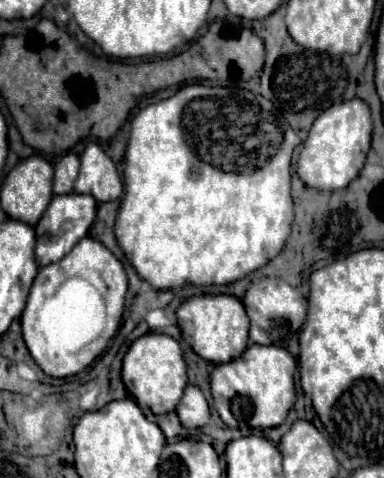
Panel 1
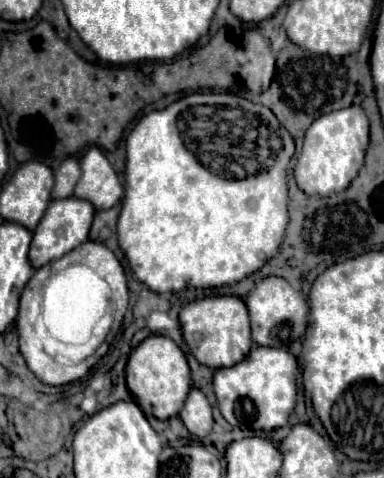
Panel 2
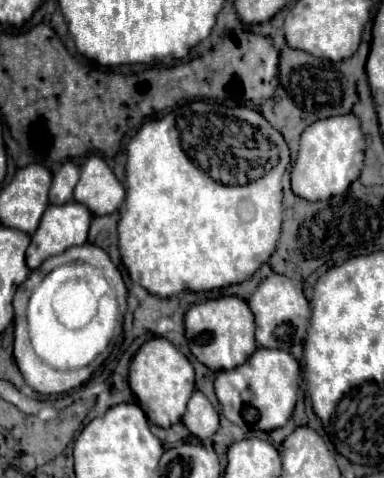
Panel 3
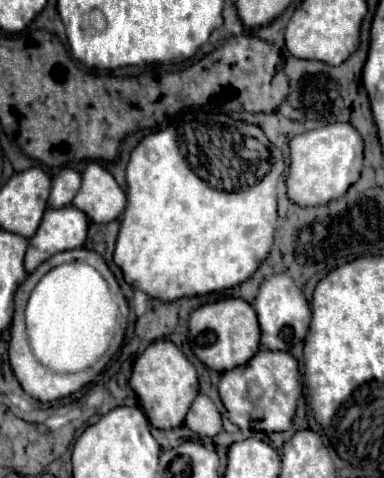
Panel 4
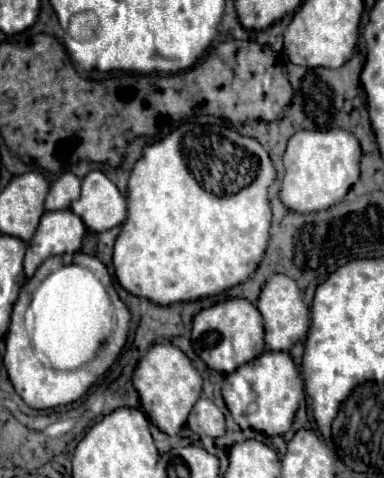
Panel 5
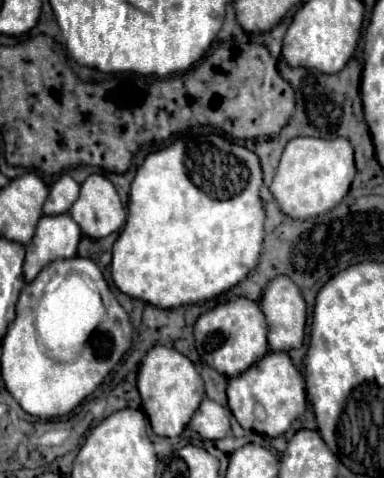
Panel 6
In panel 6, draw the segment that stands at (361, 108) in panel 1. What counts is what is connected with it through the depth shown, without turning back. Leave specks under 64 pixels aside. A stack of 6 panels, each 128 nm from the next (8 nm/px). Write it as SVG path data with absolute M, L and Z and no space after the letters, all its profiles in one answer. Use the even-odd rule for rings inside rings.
M338 136L332 140L324 138L292 138L280 158L274 182L270 192L274 194L280 210L292 218L314 218L326 214L342 202L348 194L348 188L356 176L354 166L354 148L350 140Z

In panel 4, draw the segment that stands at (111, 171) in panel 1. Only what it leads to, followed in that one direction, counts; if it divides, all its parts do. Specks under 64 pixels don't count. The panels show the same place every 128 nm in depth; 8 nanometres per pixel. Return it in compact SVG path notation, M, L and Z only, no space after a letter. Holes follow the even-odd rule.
M90 162L82 174L82 186L74 196L74 206L92 222L106 224L120 218L126 206L126 194L110 172L106 172L98 162Z

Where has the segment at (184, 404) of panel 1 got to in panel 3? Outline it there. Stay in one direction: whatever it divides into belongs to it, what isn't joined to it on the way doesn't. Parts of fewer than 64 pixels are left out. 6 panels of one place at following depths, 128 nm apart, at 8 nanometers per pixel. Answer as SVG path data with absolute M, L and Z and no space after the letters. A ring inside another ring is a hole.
M196 390L188 402L182 422L194 436L204 440L218 430L218 412L208 402L208 398Z

